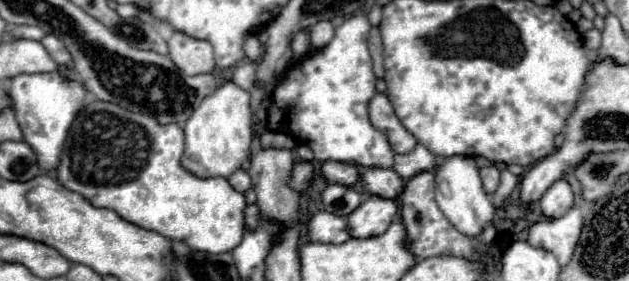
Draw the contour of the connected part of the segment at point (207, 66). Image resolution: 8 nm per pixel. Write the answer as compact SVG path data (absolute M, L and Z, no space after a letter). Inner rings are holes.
M173 33L171 35L169 57L187 75L211 73L215 69L211 43L187 37L183 33Z

